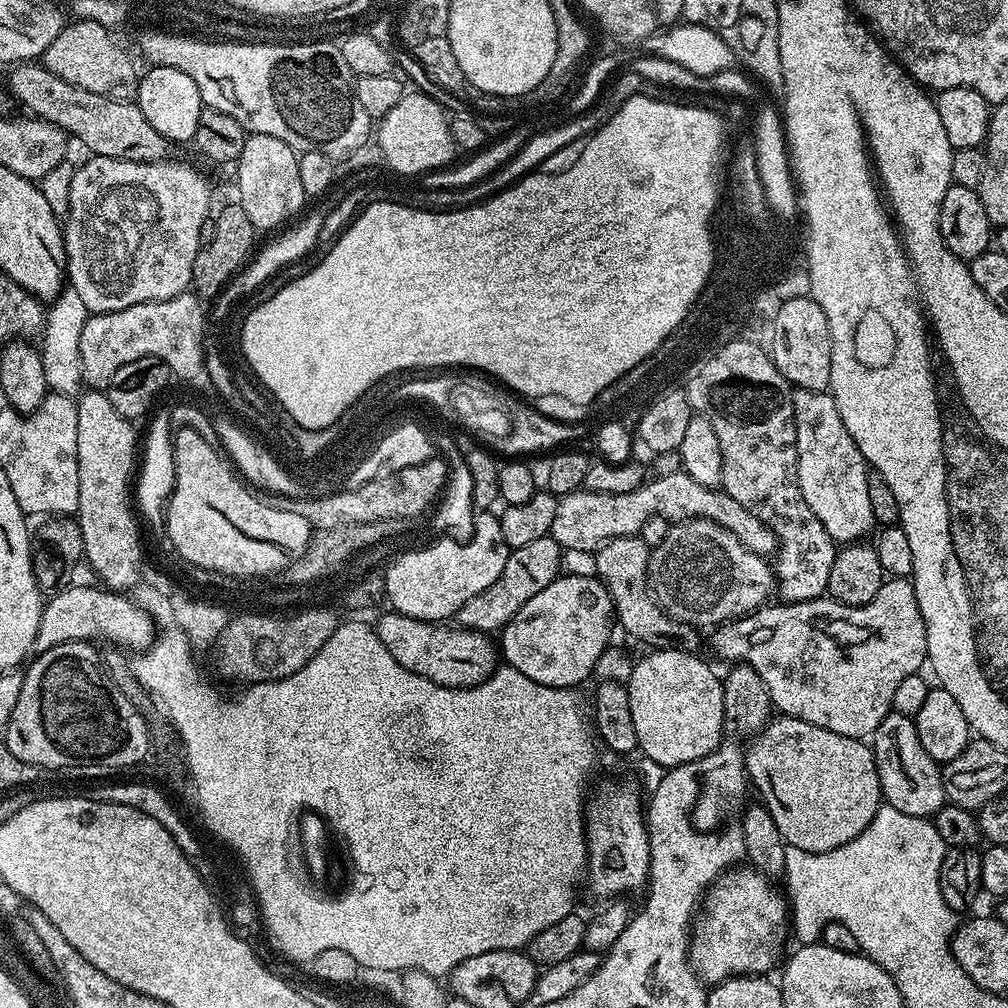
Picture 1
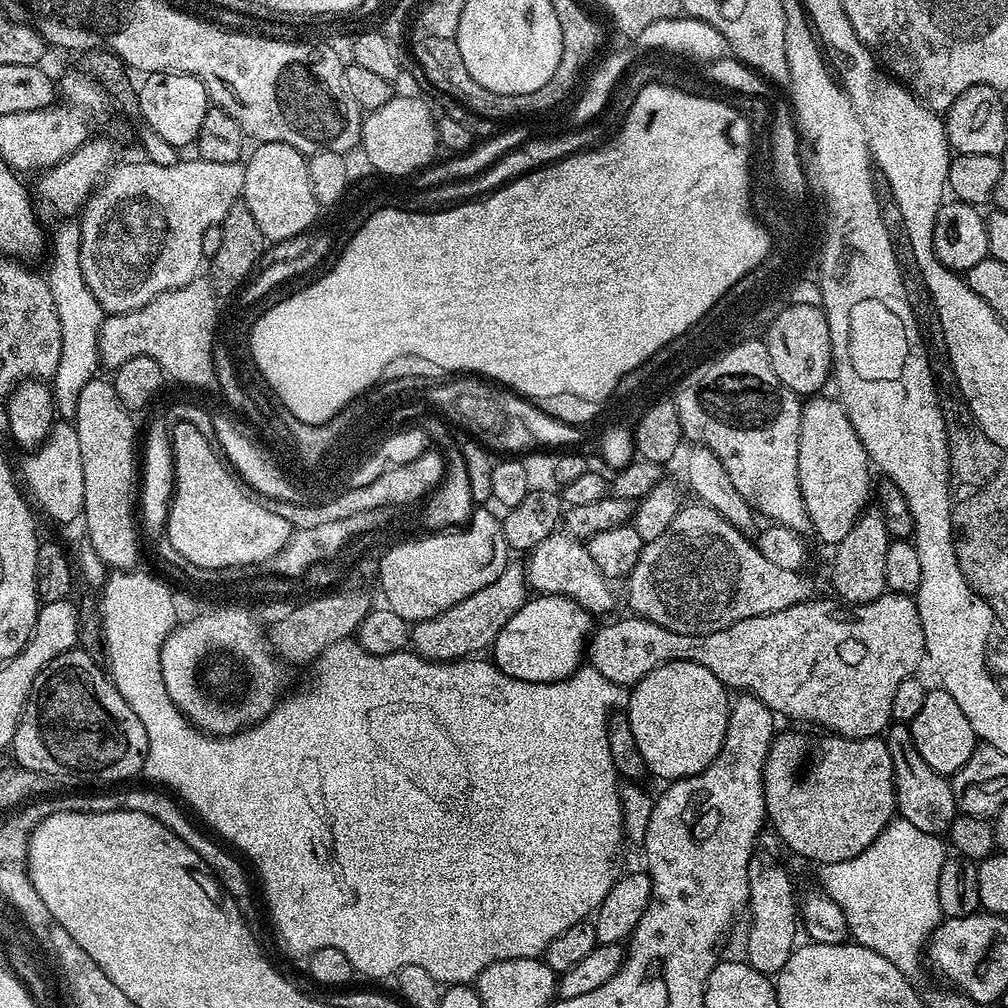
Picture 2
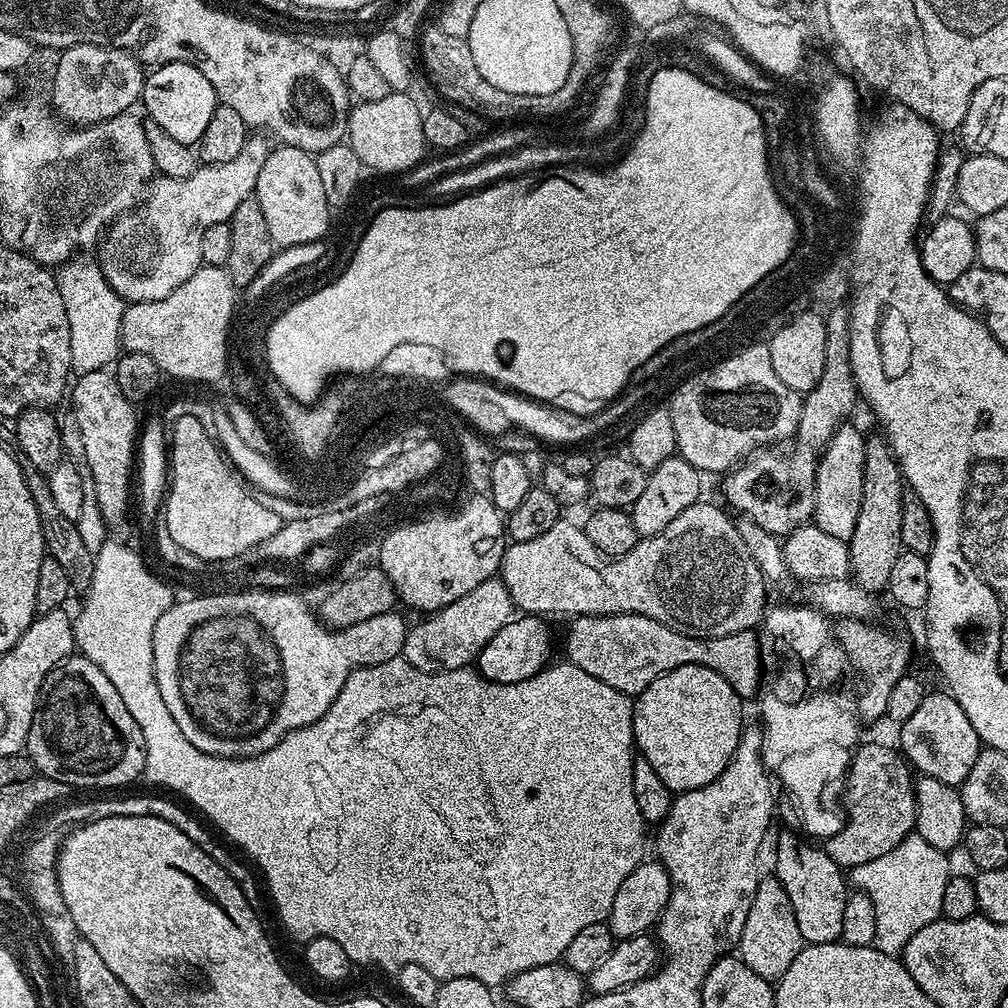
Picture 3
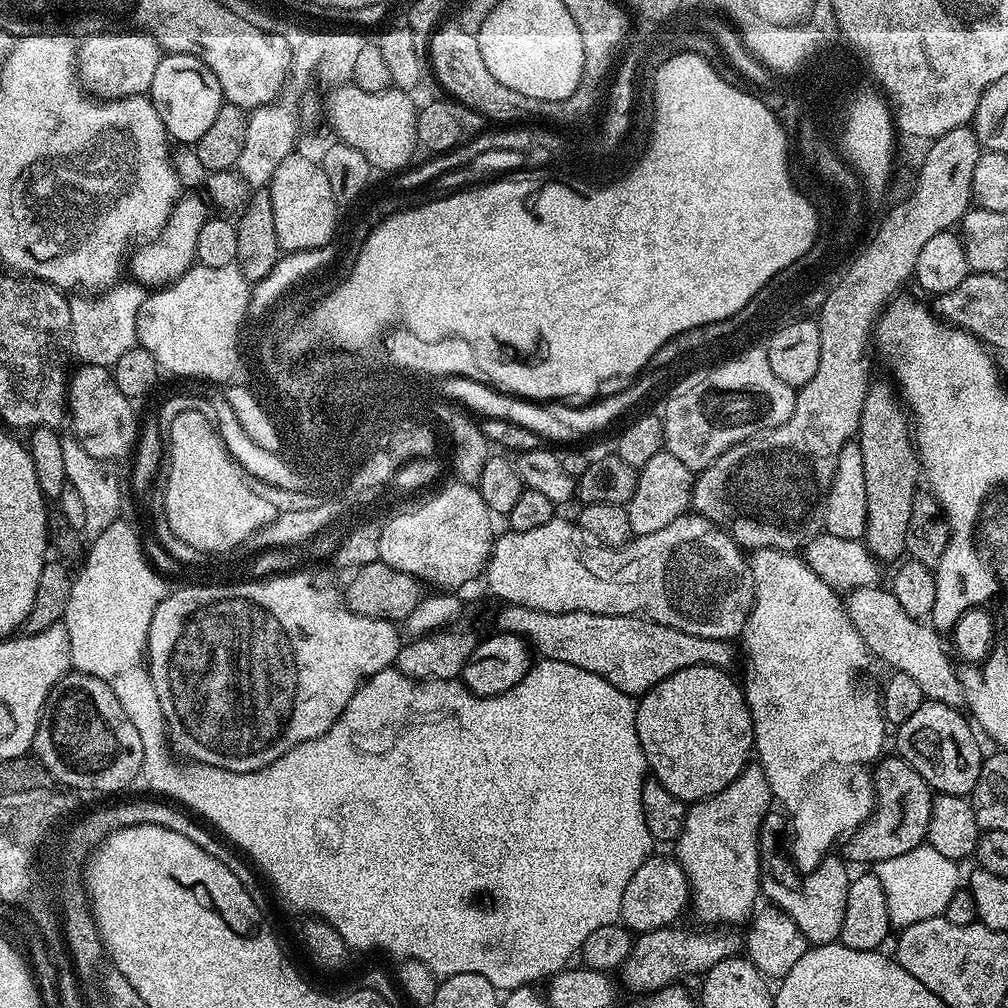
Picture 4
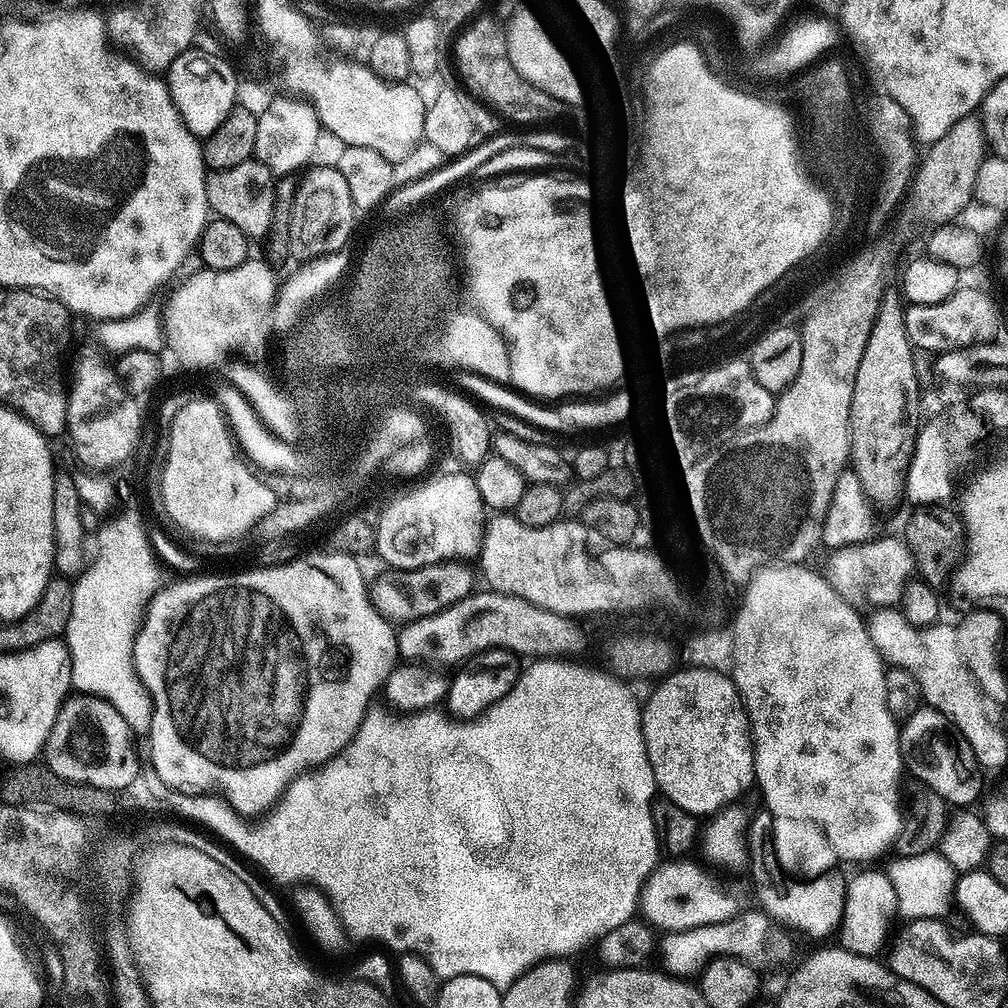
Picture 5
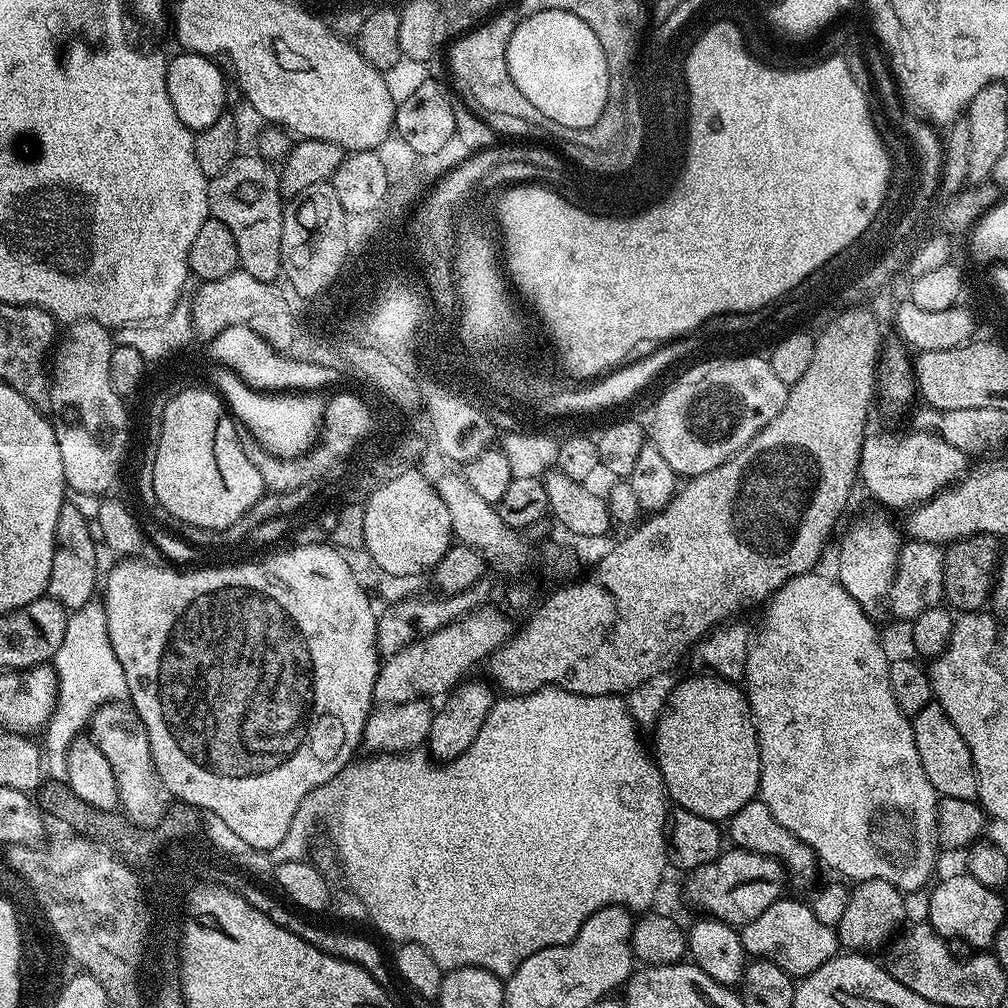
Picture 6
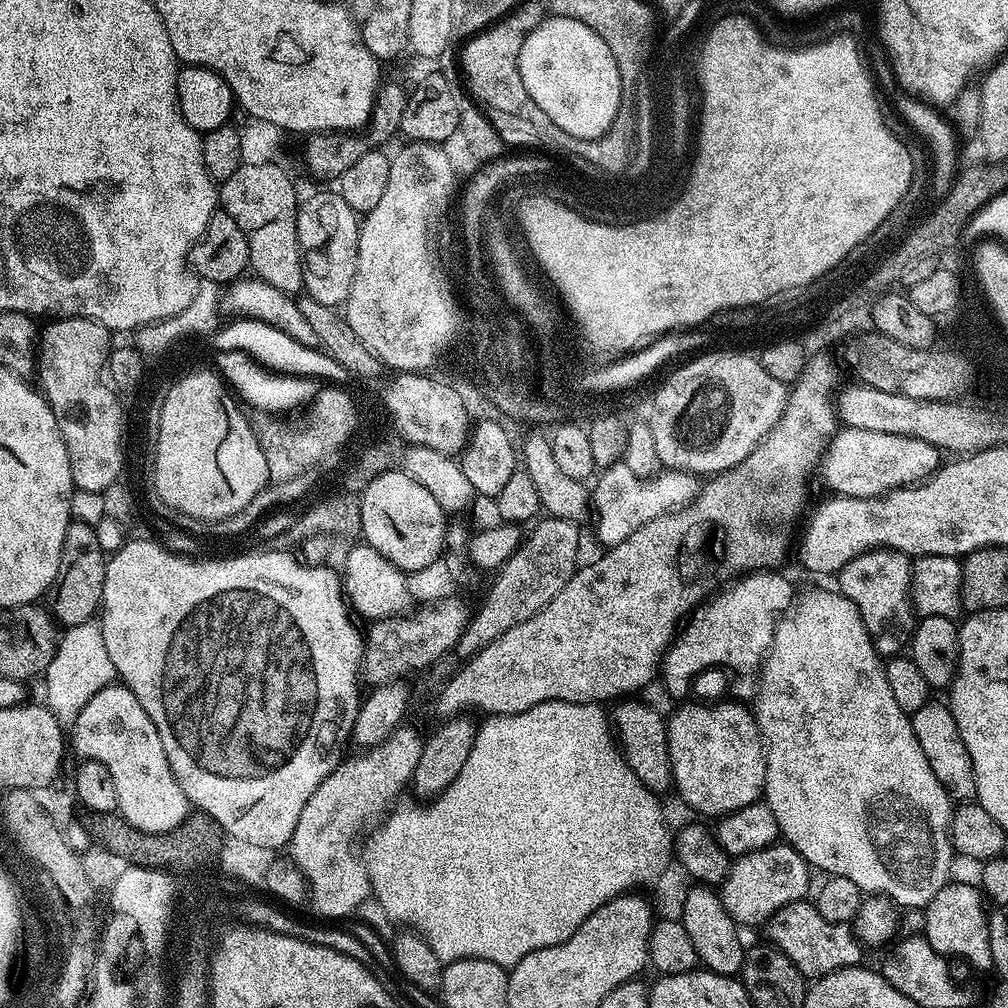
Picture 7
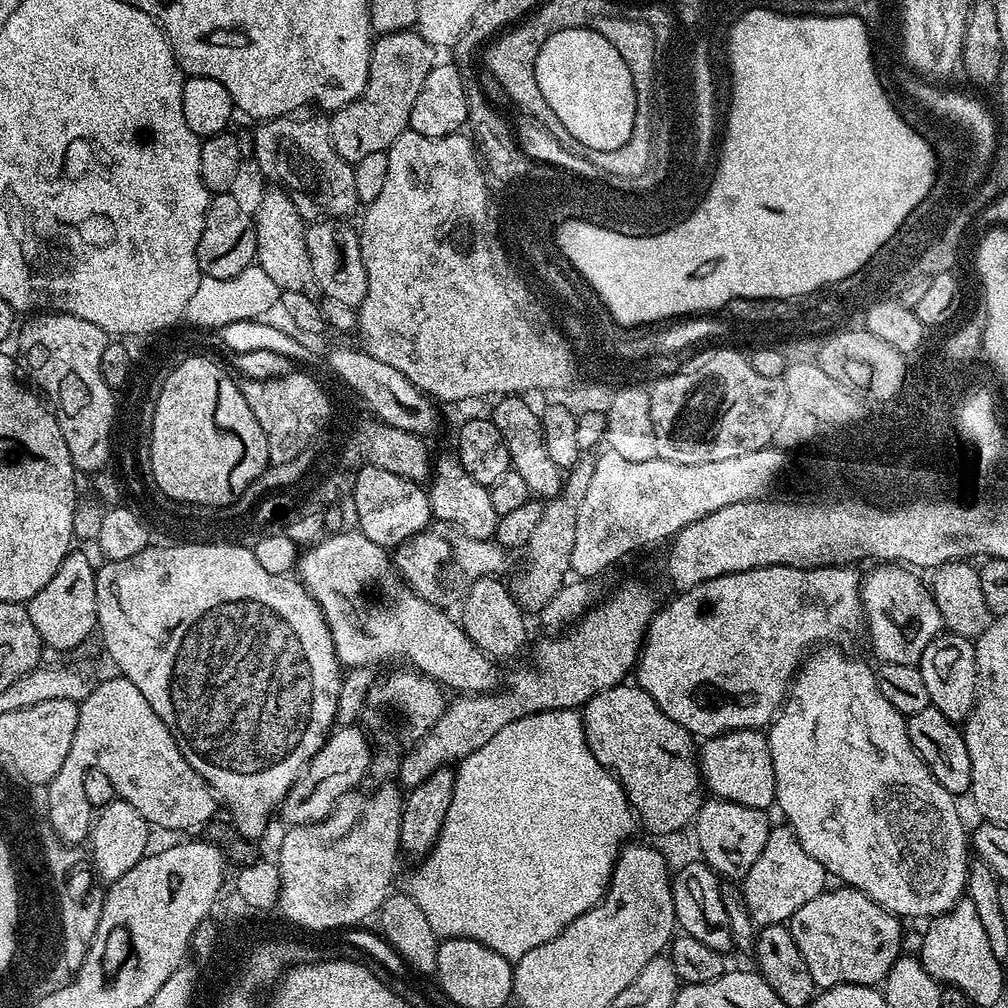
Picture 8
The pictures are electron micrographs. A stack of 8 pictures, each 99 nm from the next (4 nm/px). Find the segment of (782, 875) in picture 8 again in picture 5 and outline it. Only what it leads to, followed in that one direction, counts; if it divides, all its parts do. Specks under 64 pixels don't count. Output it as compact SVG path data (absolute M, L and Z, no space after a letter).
M668 858L657 864L640 896L639 911L643 919L667 934L726 922L737 916L742 911L742 904L736 901L735 894L727 892L723 882L700 864L695 864L692 858Z

